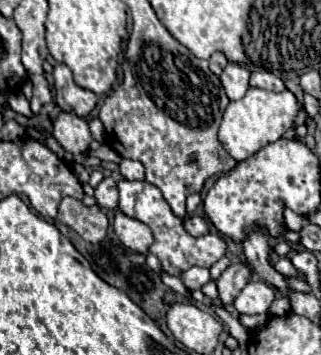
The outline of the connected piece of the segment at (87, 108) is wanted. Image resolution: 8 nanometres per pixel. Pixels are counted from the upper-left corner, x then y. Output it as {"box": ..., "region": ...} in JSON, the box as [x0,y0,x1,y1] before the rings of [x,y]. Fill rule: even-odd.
{"box":[54,64,98,116],"region":[[[66,64],[54,66],[54,86],[56,86],[56,104],[64,112],[74,112],[76,116],[88,116],[98,102],[98,96],[92,90],[80,88]]]}

